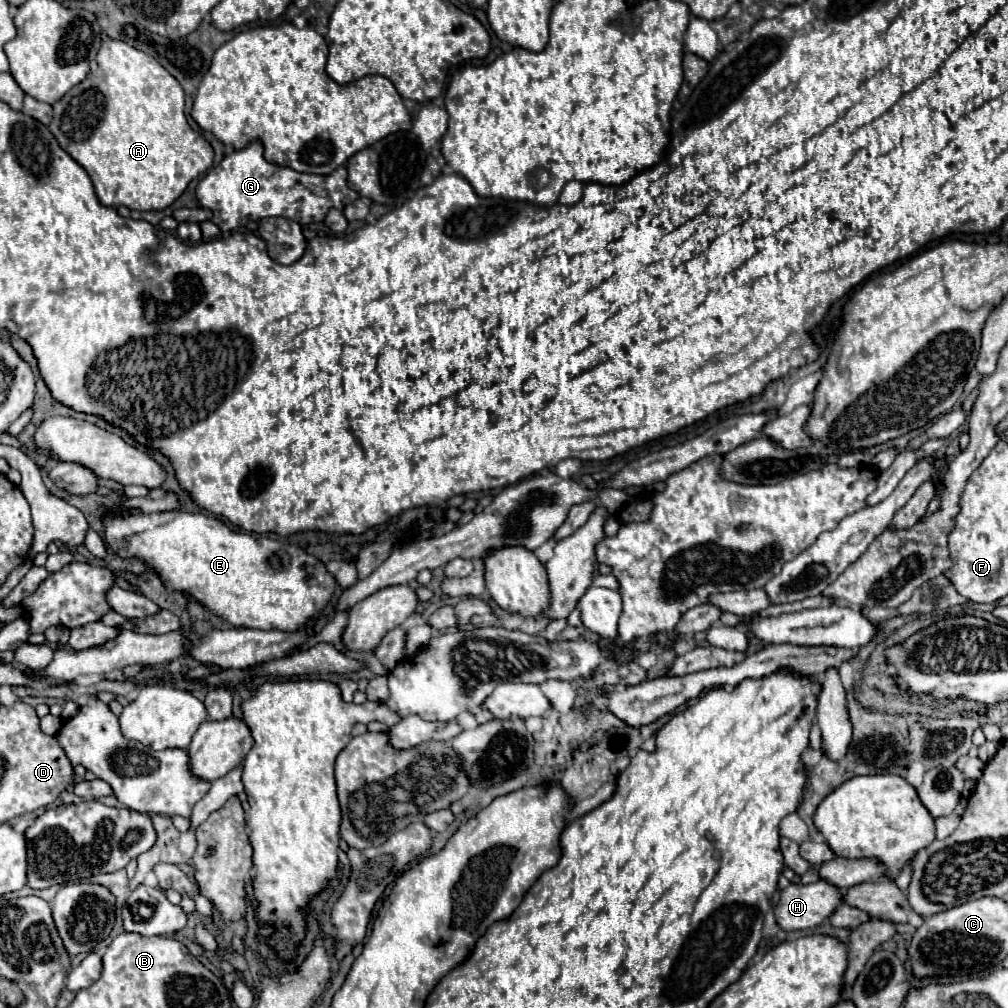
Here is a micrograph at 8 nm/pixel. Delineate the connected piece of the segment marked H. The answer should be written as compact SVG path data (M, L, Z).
M819 880L815 884L803 886L803 884L789 884L785 890L779 890L779 896L773 904L773 914L775 914L775 922L779 928L783 928L785 932L791 930L807 930L807 928L815 928L819 926L839 904L841 904L841 892L825 882Z

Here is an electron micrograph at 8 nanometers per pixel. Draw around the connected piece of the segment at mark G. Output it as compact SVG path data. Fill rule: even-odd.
M251 142L247 148L233 152L221 160L221 164L207 172L207 176L199 182L197 200L203 208L209 208L213 212L211 222L217 226L223 226L223 232L235 230L237 222L239 226L245 226L251 218L261 220L269 216L283 216L289 220L297 220L297 224L311 224L311 222L323 222L325 214L331 208L343 210L345 204L355 202L359 194L347 186L347 170L345 166L337 168L329 176L317 176L317 174L301 174L287 166L277 166L267 162L261 156L261 144ZM309 184L323 186L327 190L327 196L315 196L307 190Z

